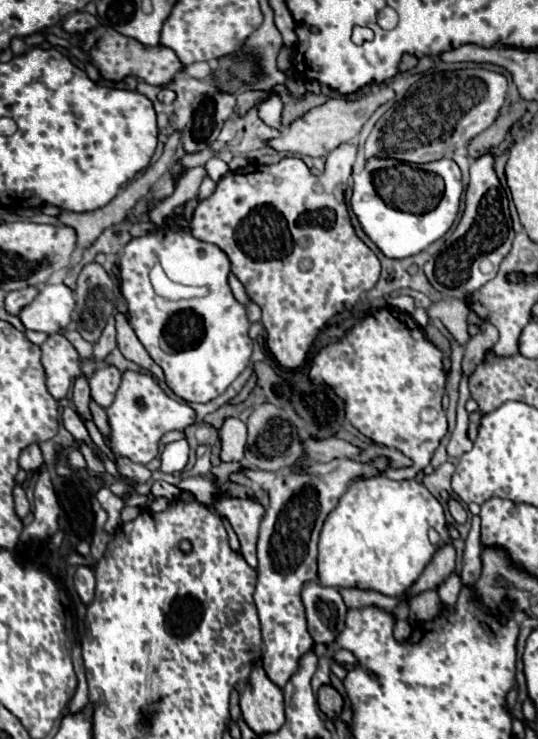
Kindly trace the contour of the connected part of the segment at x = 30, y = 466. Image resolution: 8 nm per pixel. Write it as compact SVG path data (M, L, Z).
M38 445L26 447L20 455L20 467L24 471L36 471L36 469L42 467L42 463L44 463L44 457L42 457L42 451L40 451Z

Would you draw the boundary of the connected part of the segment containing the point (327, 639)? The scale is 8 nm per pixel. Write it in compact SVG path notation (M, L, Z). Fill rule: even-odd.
M308 581L302 589L306 607L308 631L316 643L332 645L346 627L348 607L334 587L322 587L318 581Z

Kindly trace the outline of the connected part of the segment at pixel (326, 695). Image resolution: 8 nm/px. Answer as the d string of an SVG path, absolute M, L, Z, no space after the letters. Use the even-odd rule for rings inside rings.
M322 685L318 691L318 705L328 719L336 719L342 713L344 699L332 685Z

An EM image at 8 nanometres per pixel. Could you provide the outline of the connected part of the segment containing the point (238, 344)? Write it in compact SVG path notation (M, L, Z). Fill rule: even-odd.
M166 225L154 229L148 235L126 243L120 255L120 287L128 303L128 321L148 355L162 367L166 385L186 403L208 403L216 399L250 363L250 321L246 317L246 307L232 295L228 273L228 257L216 245L192 237L184 227ZM154 265L160 265L176 283L208 287L206 297L168 301L156 295L150 283L150 269Z

